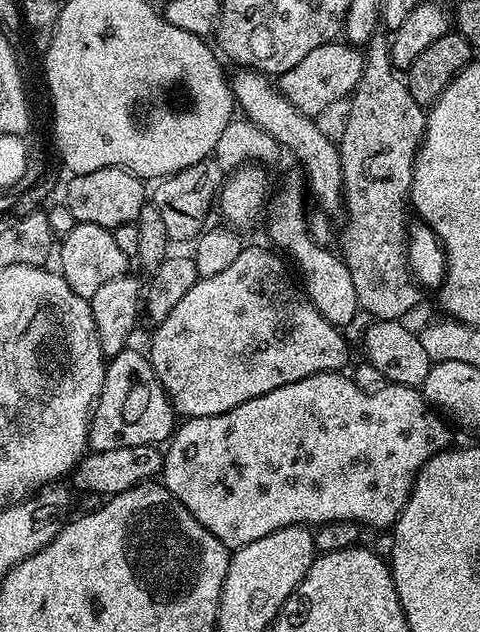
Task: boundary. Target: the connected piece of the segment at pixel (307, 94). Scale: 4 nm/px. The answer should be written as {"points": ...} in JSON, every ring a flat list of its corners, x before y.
{"points":[[334,41,311,49,295,69,279,76,281,96,291,105,295,105,305,115,321,117,328,107,336,105,340,99,348,100,360,83,364,72,365,55,356,46,345,41]]}

